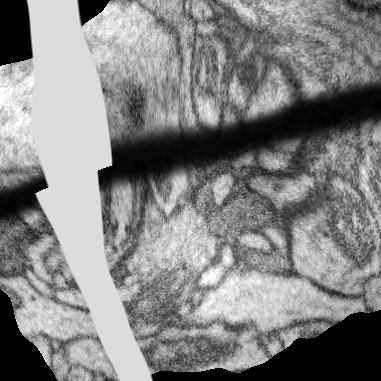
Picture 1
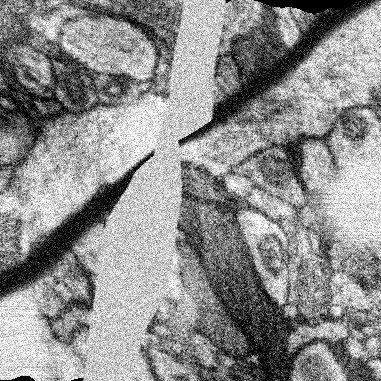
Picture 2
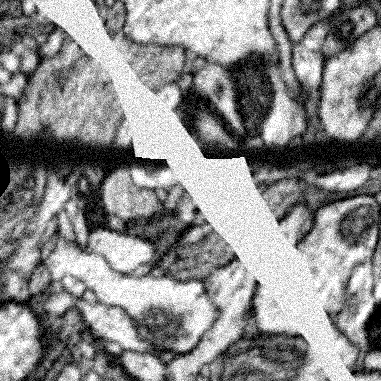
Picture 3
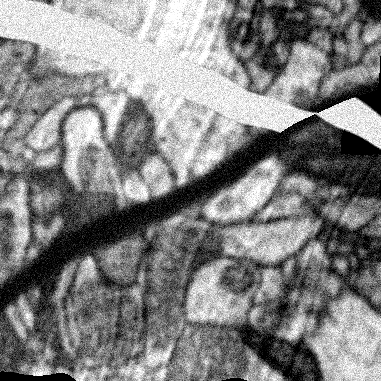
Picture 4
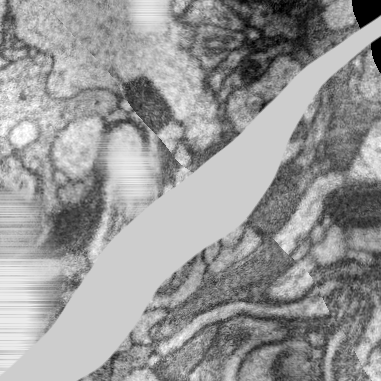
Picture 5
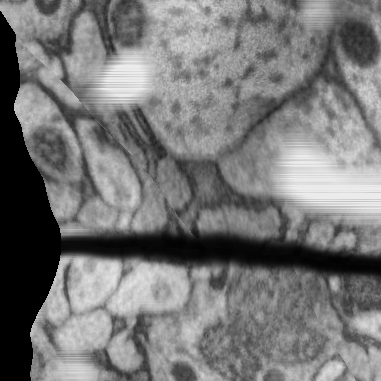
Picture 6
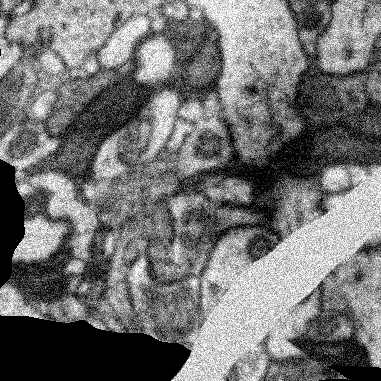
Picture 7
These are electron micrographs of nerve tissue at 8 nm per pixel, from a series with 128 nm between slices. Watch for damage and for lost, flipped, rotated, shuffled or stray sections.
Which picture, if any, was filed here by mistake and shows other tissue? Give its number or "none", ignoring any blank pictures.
6

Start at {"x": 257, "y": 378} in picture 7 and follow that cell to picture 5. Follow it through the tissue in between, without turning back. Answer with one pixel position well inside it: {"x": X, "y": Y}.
{"x": 213, "y": 379}

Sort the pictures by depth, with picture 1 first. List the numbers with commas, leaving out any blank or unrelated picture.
1, 3, 5, 4, 7, 2

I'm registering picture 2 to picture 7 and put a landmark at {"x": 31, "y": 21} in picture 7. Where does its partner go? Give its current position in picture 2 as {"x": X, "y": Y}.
{"x": 74, "y": 343}

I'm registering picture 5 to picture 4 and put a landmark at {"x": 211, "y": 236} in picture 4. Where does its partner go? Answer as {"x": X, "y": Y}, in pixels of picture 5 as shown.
{"x": 254, "y": 326}

